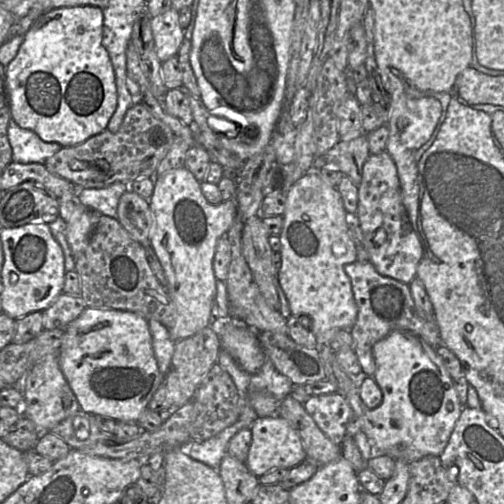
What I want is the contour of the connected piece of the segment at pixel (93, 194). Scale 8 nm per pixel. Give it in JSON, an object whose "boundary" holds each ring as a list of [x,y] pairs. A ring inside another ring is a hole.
{"boundary":[[[115,182],[101,189],[78,189],[77,197],[83,207],[117,219],[119,199],[128,189],[130,189],[129,184]]]}

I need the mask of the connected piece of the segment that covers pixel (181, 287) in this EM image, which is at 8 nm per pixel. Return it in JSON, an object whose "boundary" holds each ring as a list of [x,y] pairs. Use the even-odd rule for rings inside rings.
{"boundary":[[[184,166],[154,178],[154,190],[149,205],[153,214],[154,228],[150,244],[163,268],[167,279],[167,290],[175,305],[175,322],[170,328],[171,338],[177,342],[192,337],[207,326],[211,326],[211,309],[215,302],[216,277],[213,259],[218,240],[227,234],[237,215],[237,201],[233,199],[212,205],[205,198],[201,183]]]}

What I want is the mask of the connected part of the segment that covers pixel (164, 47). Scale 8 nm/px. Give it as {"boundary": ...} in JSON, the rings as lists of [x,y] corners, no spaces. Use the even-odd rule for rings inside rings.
{"boundary":[[[171,7],[166,12],[151,17],[150,27],[159,60],[163,63],[177,56],[184,41],[185,30],[180,25],[179,11]]]}

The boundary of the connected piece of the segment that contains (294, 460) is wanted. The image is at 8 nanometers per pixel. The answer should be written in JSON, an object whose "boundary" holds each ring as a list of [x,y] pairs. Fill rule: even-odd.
{"boundary":[[[258,417],[251,425],[247,468],[257,477],[274,469],[291,469],[306,460],[297,431],[282,417]]]}

